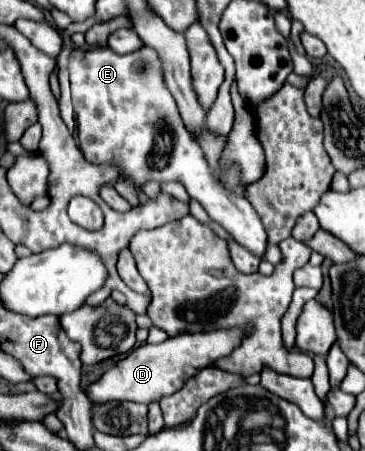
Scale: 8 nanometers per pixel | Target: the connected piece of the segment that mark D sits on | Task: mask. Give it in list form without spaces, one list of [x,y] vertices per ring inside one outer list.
[[[230,327],[202,333],[180,333],[176,337],[168,337],[164,343],[158,345],[142,343],[140,347],[130,351],[128,357],[124,357],[112,369],[108,369],[86,391],[94,403],[102,403],[104,399],[128,399],[136,403],[152,403],[156,399],[176,393],[202,367],[214,365],[218,359],[230,355],[236,347],[240,347],[242,339],[244,331],[240,327]]]

